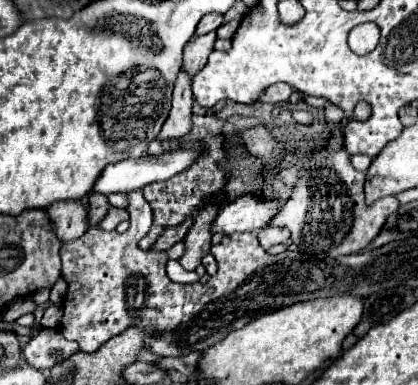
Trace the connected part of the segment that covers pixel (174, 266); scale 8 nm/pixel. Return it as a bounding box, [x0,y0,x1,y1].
[166,260,200,284]

